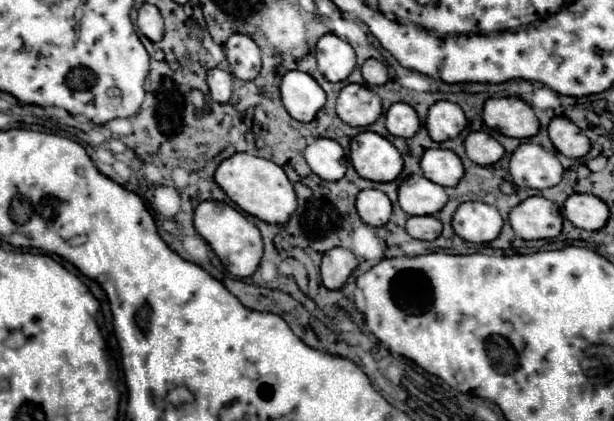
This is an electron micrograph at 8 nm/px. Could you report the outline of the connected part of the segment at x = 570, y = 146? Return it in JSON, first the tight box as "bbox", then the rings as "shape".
{"bbox":[548,116,590,158],"shape":[[[556,116],[550,120],[548,136],[556,146],[556,150],[568,158],[580,158],[590,150],[590,142],[586,134],[564,116]]]}

